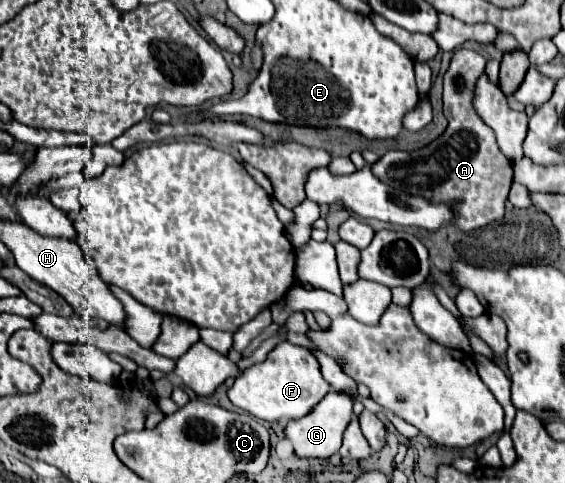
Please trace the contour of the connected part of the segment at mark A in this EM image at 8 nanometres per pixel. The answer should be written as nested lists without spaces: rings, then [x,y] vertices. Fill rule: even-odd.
[[[471,49],[455,51],[443,75],[443,109],[449,121],[445,133],[415,151],[391,149],[371,165],[375,177],[399,191],[423,195],[423,199],[431,199],[433,203],[451,203],[451,207],[455,207],[455,201],[461,201],[457,213],[459,221],[453,223],[459,231],[479,229],[503,219],[505,199],[513,183],[511,161],[501,153],[495,133],[483,123],[473,107],[475,83],[485,71],[485,63],[487,61]]]

